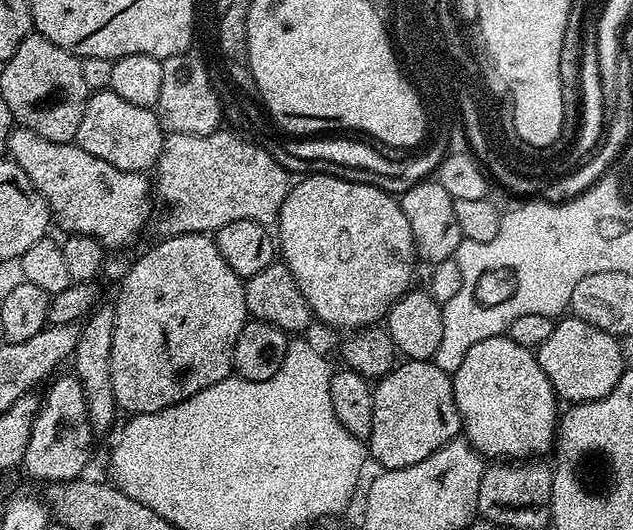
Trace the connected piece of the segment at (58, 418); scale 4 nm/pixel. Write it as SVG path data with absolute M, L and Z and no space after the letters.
M60 373L50 383L52 386L47 399L45 397L42 399L21 463L22 469L27 469L28 476L36 478L37 481L43 482L42 484L70 482L72 478L80 477L86 471L83 469L91 458L93 431L87 411L85 392L74 373L62 374Z

